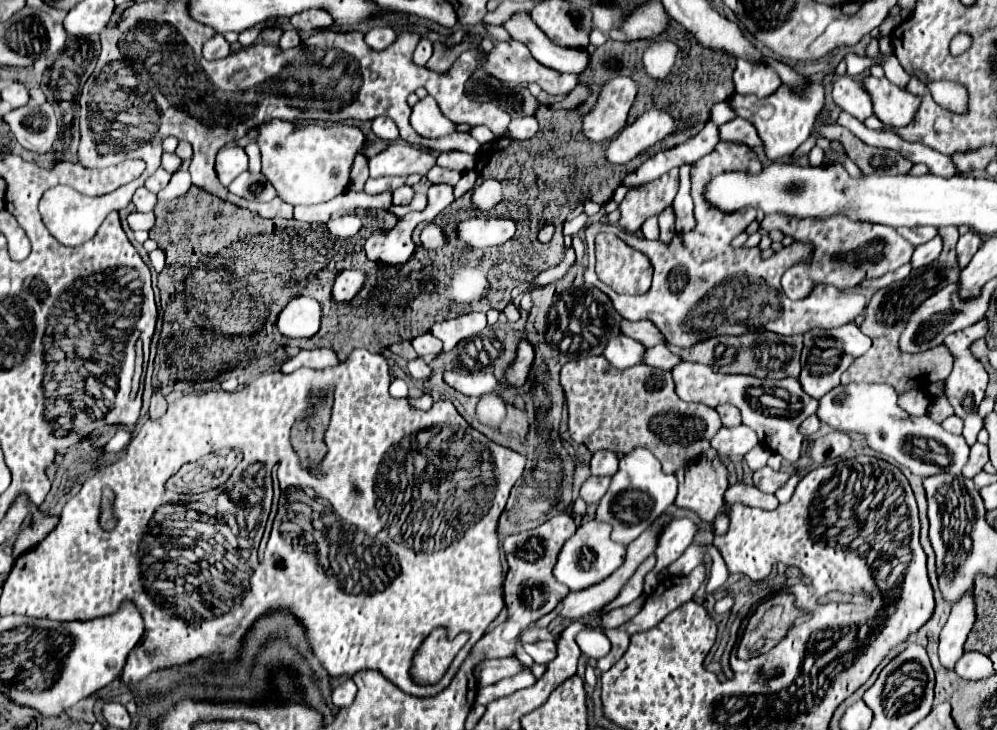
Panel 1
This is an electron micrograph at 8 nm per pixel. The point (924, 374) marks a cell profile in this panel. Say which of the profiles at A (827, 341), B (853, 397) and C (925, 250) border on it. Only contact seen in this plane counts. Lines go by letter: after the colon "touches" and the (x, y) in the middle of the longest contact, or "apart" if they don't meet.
A: touches (860, 355)
B: touches (872, 383)
C: touches (936, 257)

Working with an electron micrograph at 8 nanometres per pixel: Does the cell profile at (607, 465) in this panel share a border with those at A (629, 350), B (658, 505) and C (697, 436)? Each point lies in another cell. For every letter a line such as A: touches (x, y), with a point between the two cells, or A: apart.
A: apart
B: touches (617, 466)
C: touches (607, 450)

